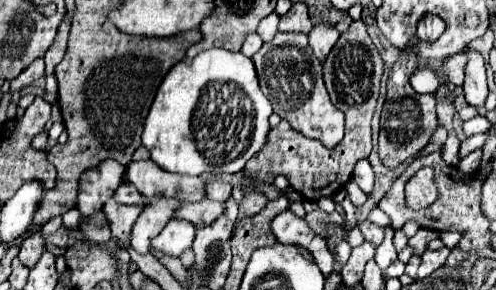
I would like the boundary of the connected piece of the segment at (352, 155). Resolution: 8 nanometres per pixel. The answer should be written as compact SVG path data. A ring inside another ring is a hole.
M353 21L351 27L341 33L339 41L323 63L323 79L331 101L337 109L345 113L343 141L337 147L327 149L325 145L318 143L318 140L297 133L288 121L281 121L275 129L269 131L263 145L265 149L261 149L257 155L253 155L253 159L247 161L245 171L267 183L273 183L277 175L285 175L295 187L295 191L311 201L317 201L325 195L335 195L351 179L355 163L363 157L369 157L371 153L371 117L379 99L383 67L385 63L367 33L367 25L363 21Z

